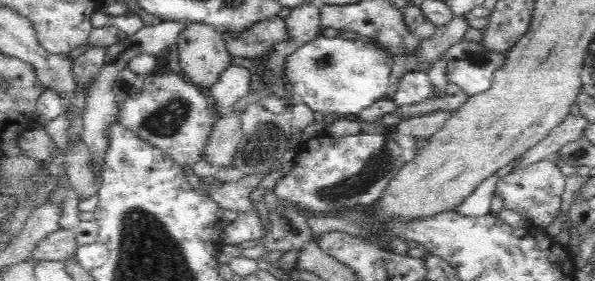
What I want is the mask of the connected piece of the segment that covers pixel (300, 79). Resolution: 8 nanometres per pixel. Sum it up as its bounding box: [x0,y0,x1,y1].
[285,36,394,118]

